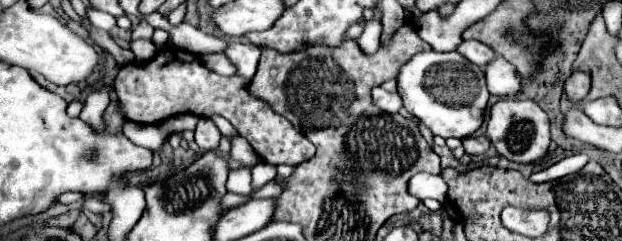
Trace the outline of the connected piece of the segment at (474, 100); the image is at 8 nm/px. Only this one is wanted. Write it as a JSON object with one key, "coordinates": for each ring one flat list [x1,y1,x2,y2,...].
{"coordinates":[[457,51,451,53,415,53,397,75,397,93,403,99,403,107,409,115,417,117,433,135,443,139,465,139,473,135,481,123,489,91,481,67,469,63]]}

